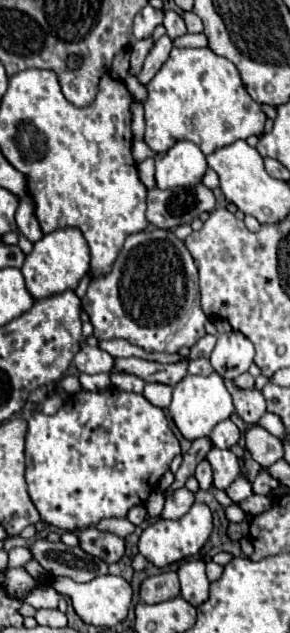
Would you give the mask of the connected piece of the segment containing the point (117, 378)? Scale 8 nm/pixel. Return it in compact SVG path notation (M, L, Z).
M112 373L112 385L116 389L122 389L122 391L134 391L134 393L142 393L142 387L144 387L144 381L140 377L134 377L132 373Z

